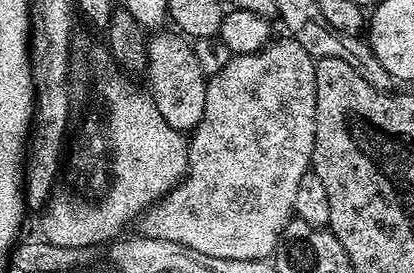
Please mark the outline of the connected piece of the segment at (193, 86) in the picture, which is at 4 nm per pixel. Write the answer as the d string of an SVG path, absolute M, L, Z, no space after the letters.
M168 31L147 37L146 88L154 106L158 106L158 114L162 114L162 118L166 118L166 122L170 122L174 130L188 134L198 126L198 122L202 122L208 80L202 74L202 66L198 66L198 58L194 58L191 43L183 35Z

